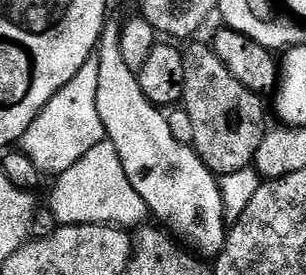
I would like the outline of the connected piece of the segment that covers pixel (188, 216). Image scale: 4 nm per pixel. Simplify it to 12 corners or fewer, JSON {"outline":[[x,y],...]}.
{"outline":[[99,39],[97,113],[129,185],[196,256],[227,244],[218,178]]}

